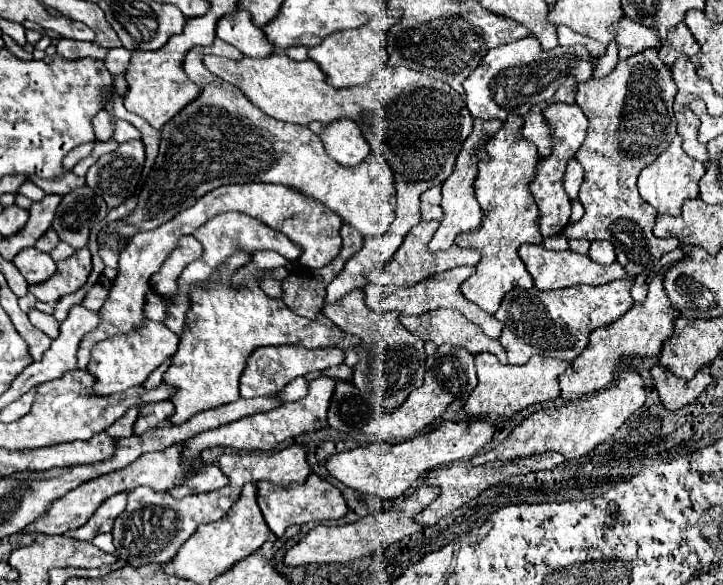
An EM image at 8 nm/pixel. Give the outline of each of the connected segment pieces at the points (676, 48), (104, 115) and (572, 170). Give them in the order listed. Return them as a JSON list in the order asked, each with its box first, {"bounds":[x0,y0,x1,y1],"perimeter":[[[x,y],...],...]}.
[{"bounds":[659,23,699,69],"perimeter":[[[679,23],[673,31],[669,31],[669,35],[665,37],[665,45],[659,51],[661,61],[671,69],[675,59],[679,55],[695,55],[699,51],[699,45],[695,41],[695,37],[691,35],[691,31],[685,27],[685,23]]]},{"bounds":[93,109,113,141],"perimeter":[[[101,109],[95,117],[93,117],[93,131],[95,131],[95,135],[97,135],[97,139],[99,141],[107,141],[107,139],[111,139],[111,135],[113,135],[113,125],[111,125],[111,115],[105,111],[105,109]]]},{"bounds":[564,158,583,199],"perimeter":[[[575,158],[568,161],[564,180],[567,195],[571,199],[578,197],[579,187],[581,187],[581,181],[583,181],[583,169],[581,169],[581,164]]]}]

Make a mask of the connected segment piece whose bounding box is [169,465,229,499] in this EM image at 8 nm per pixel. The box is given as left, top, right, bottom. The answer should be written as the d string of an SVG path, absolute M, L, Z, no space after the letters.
M205 465L201 467L193 477L189 477L181 487L171 489L169 493L177 499L187 497L187 495L197 495L197 493L209 493L213 489L221 489L229 483L229 479L223 475L223 471L215 465Z

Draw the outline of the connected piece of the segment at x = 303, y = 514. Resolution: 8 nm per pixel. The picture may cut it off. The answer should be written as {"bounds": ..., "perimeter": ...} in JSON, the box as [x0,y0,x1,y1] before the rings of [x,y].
{"bounds":[257,473,347,537],"perimeter":[[[311,473],[307,477],[307,483],[303,485],[275,485],[275,483],[257,483],[259,491],[257,491],[257,501],[259,507],[263,511],[263,517],[269,525],[269,529],[281,537],[285,533],[287,527],[291,525],[303,525],[303,523],[317,523],[317,521],[325,521],[325,519],[341,519],[347,513],[347,503],[341,495],[341,491],[329,483],[323,481],[321,477],[317,477],[315,473]]]}

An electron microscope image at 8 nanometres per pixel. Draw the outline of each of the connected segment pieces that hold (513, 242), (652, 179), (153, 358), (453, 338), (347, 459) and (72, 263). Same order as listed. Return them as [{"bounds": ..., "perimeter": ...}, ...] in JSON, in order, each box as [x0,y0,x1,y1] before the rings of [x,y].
[{"bounds":[455,115,543,315],"perimeter":[[[513,115],[503,121],[503,127],[485,145],[487,159],[479,161],[479,175],[475,181],[477,201],[483,209],[483,225],[455,239],[459,247],[481,251],[477,271],[461,285],[461,291],[469,301],[477,303],[483,311],[489,311],[491,315],[501,305],[505,293],[509,293],[517,285],[525,289],[533,287],[533,279],[519,259],[517,251],[523,243],[543,243],[543,235],[537,227],[537,203],[529,191],[529,183],[537,175],[539,153],[537,147],[533,147],[533,143],[529,143],[521,135],[521,127],[523,117]]]},{"bounds":[639,135,705,215],"perimeter":[[[677,135],[671,145],[639,175],[639,193],[641,197],[657,209],[659,215],[681,215],[681,205],[687,199],[699,197],[699,179],[705,175],[705,165],[697,159],[691,159],[681,149],[681,137]]]},{"bounds":[87,321,179,393],"perimeter":[[[147,321],[141,325],[141,331],[133,331],[129,335],[119,335],[117,339],[105,339],[97,343],[91,351],[91,361],[87,369],[97,377],[95,391],[97,393],[119,393],[129,387],[141,385],[165,359],[169,359],[177,351],[179,337],[169,331],[163,323]]]},{"bounds":[399,309,507,363],"perimeter":[[[437,309],[433,313],[425,313],[425,315],[399,315],[399,323],[407,329],[407,331],[413,331],[413,335],[421,337],[423,341],[431,339],[433,343],[449,343],[449,345],[455,345],[455,347],[465,347],[469,353],[477,355],[481,351],[487,351],[487,353],[493,353],[501,363],[507,363],[507,353],[503,351],[501,343],[487,337],[481,327],[477,327],[475,323],[467,321],[465,315],[461,315],[461,311],[455,311],[455,309]]]},{"bounds":[327,419,495,499],"perimeter":[[[469,419],[459,423],[445,421],[439,429],[433,429],[425,435],[415,435],[403,443],[365,445],[345,453],[337,453],[327,461],[327,471],[331,473],[331,477],[335,477],[351,489],[371,493],[381,499],[395,499],[401,497],[409,487],[413,487],[423,473],[459,459],[473,457],[493,439],[493,435],[495,425],[485,419]]]},{"bounds":[29,247,91,303],"perimeter":[[[87,247],[77,249],[69,259],[57,263],[57,271],[43,283],[29,285],[29,293],[37,297],[37,301],[55,303],[63,295],[75,293],[87,281],[91,273],[91,253]]]}]

